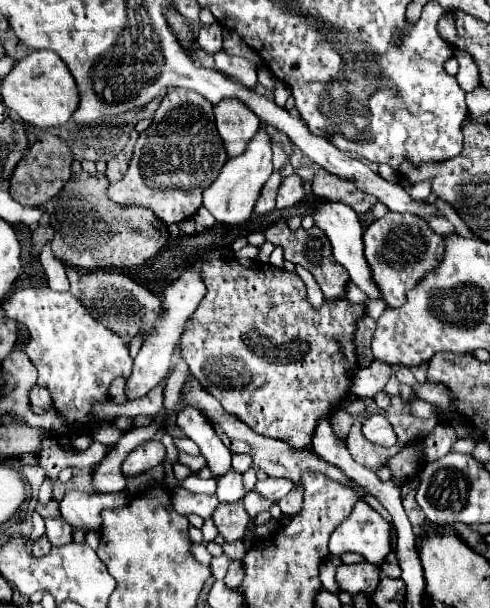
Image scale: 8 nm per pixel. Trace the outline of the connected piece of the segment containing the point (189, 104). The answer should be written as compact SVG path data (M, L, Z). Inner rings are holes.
M176 87L176 89L168 91L168 95L162 99L150 127L140 135L140 139L136 143L134 157L130 161L126 177L108 187L108 197L118 205L148 207L148 209L152 209L152 213L156 213L156 217L160 217L168 225L180 223L182 219L192 217L200 209L202 191L218 177L226 159L228 157L226 157L224 145L222 145L222 139L214 127L212 103L194 91Z

